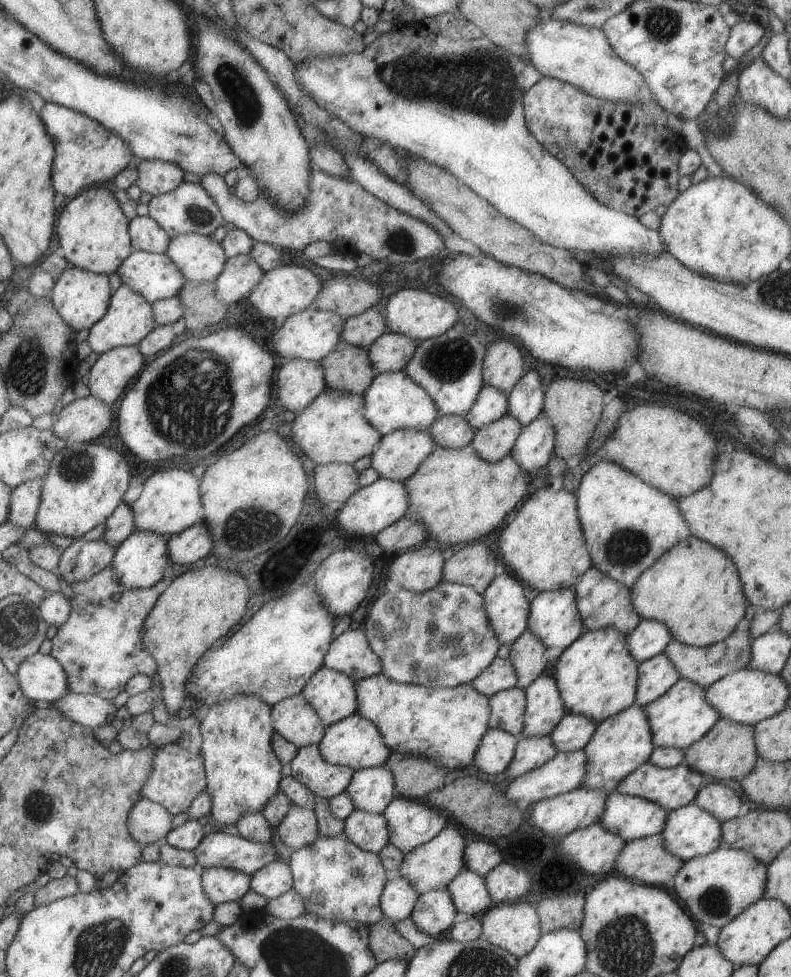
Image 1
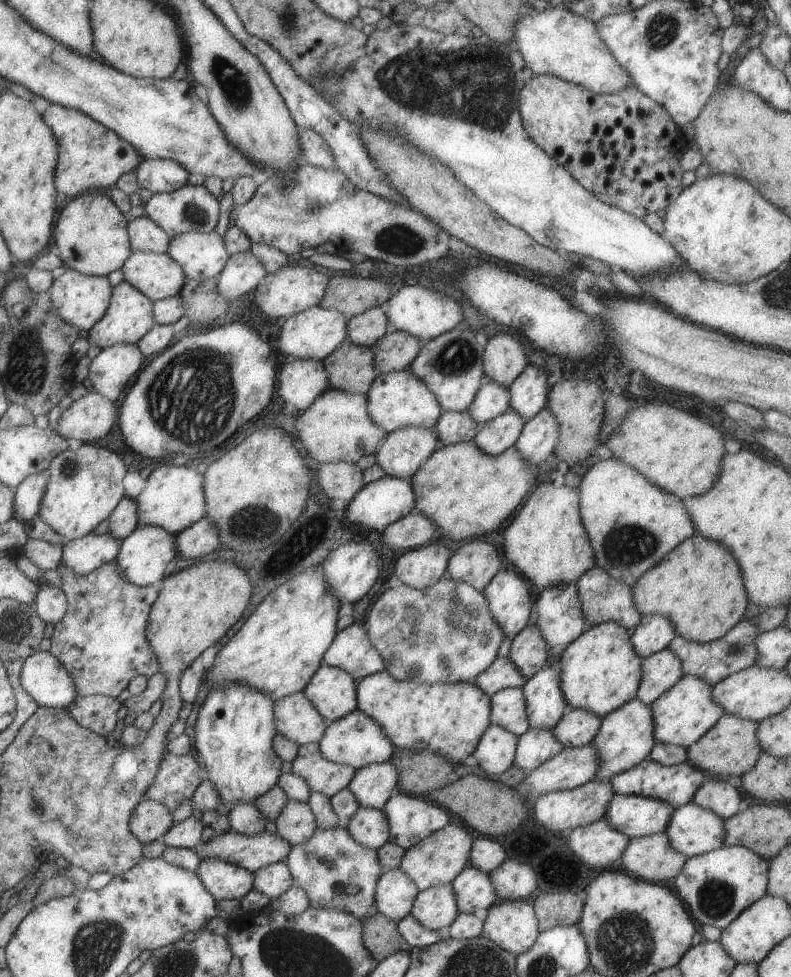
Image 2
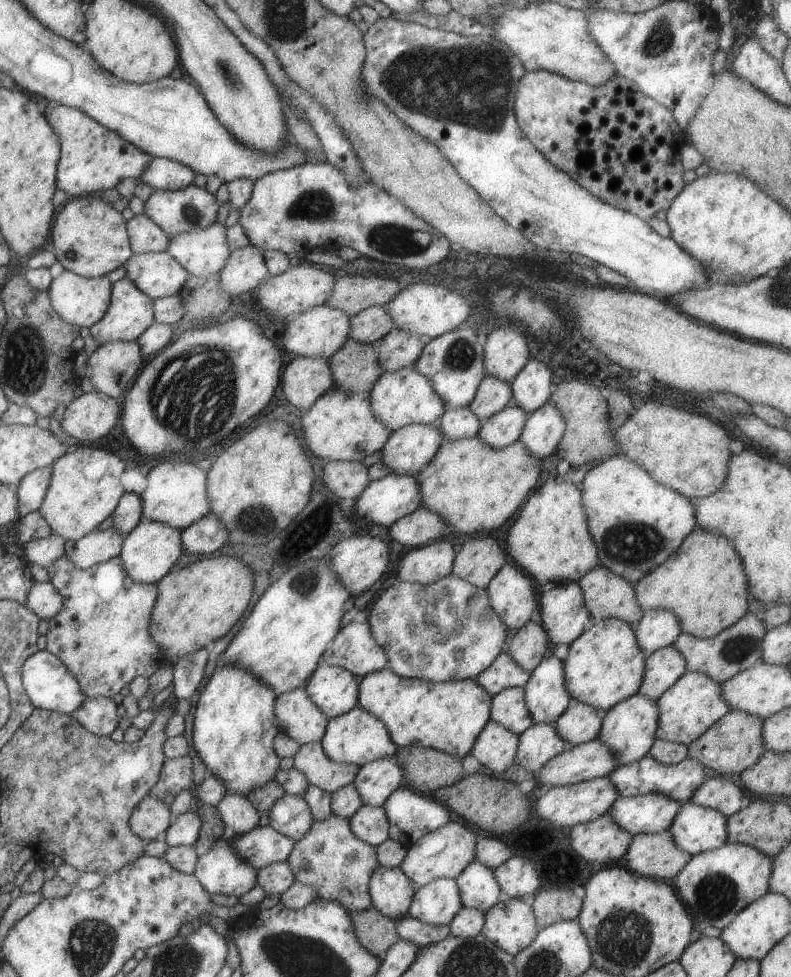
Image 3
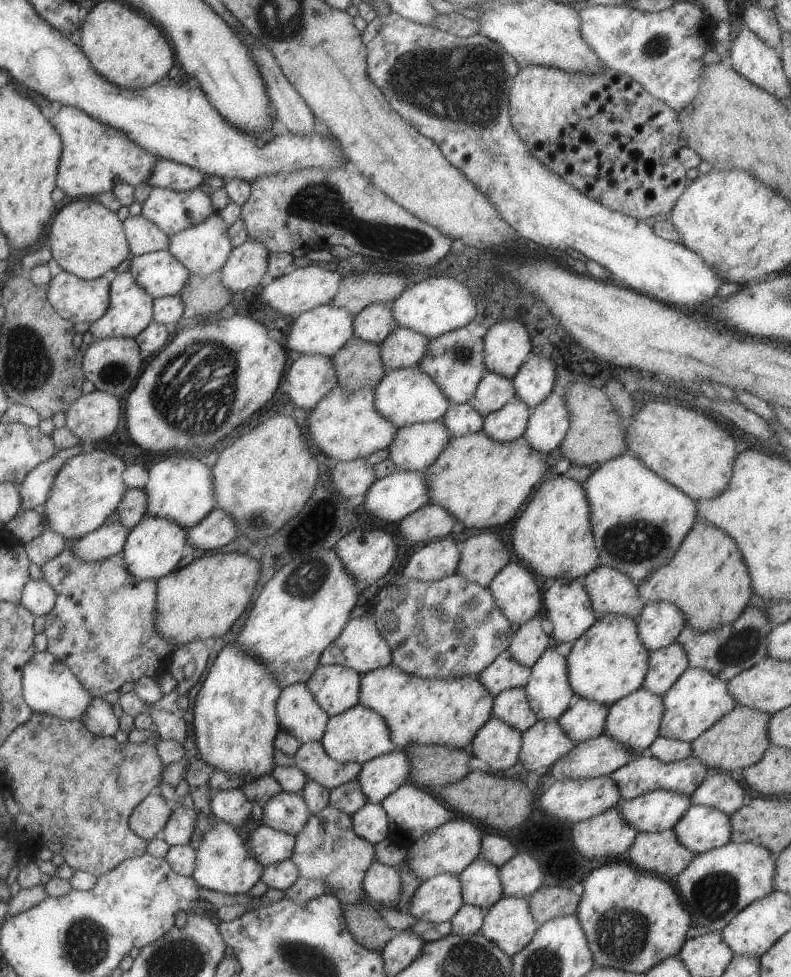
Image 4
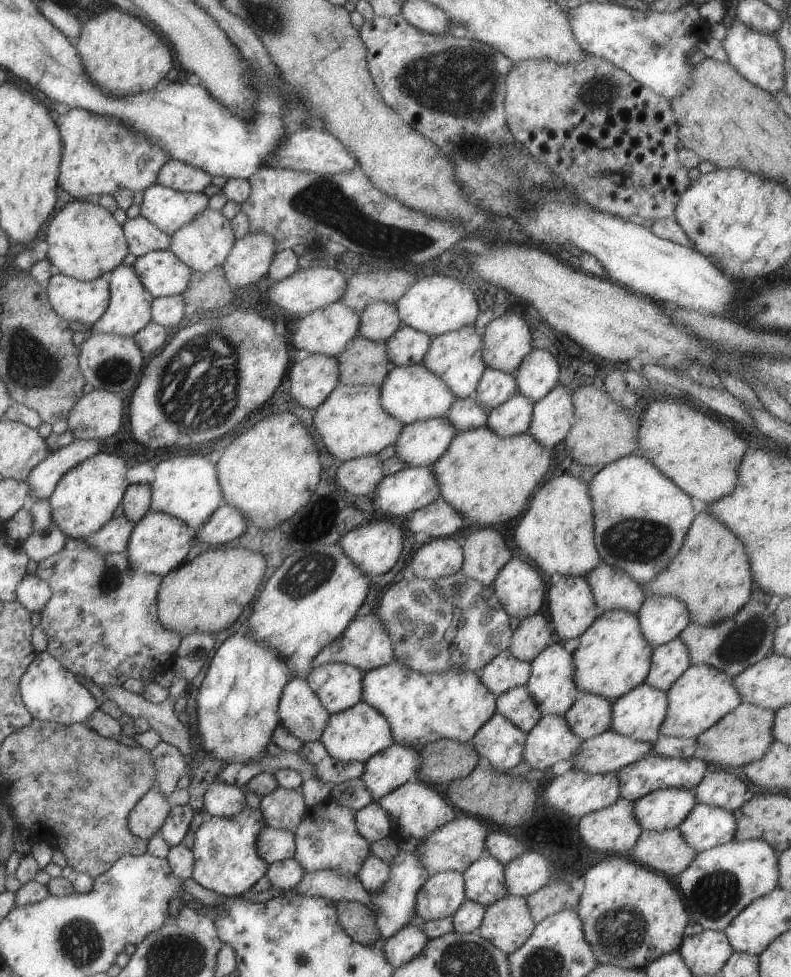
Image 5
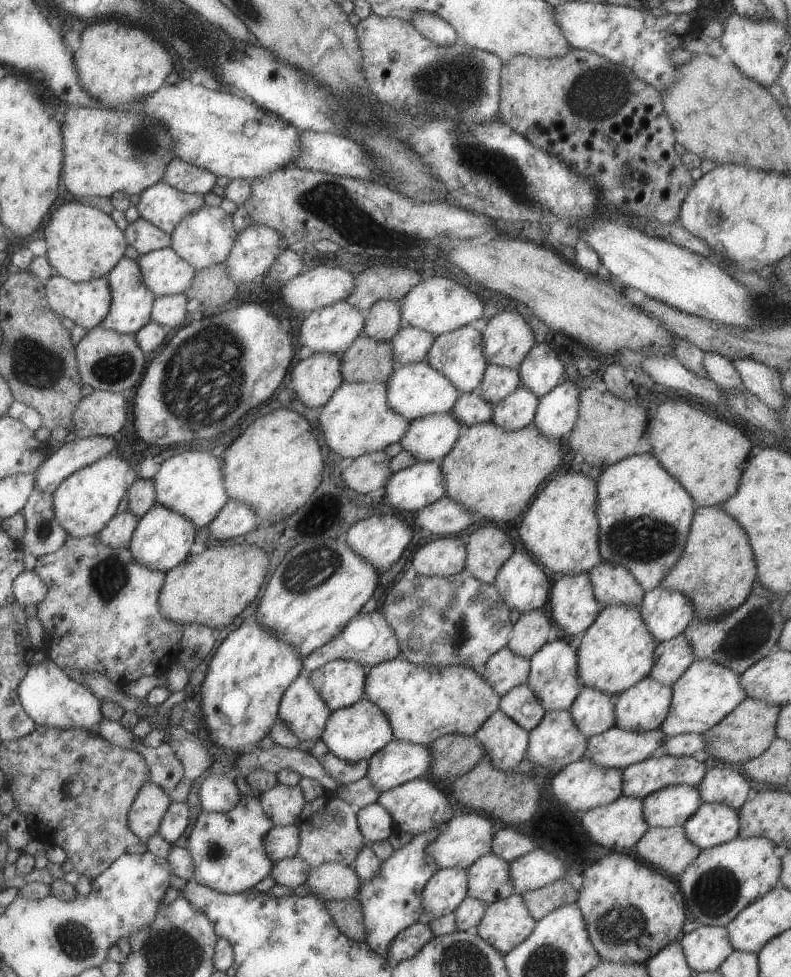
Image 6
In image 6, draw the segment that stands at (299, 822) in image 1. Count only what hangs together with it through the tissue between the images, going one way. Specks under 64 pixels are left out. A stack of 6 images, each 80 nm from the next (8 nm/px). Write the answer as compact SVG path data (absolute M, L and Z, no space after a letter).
M276 783L259 796L263 812L273 820L274 826L296 825L305 800L299 786Z

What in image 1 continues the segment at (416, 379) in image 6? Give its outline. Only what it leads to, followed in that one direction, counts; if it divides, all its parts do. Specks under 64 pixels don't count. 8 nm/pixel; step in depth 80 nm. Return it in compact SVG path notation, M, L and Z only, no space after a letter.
M403 370L379 373L361 395L365 402L363 417L381 434L381 437L398 429L426 432L439 416L429 394L406 376Z

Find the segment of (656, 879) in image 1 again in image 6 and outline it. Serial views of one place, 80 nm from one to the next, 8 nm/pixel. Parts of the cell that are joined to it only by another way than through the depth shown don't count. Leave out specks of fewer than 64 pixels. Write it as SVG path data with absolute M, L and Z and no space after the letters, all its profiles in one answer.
M682 826L649 827L635 844L637 859L667 876L679 877L699 852L700 849L685 837Z

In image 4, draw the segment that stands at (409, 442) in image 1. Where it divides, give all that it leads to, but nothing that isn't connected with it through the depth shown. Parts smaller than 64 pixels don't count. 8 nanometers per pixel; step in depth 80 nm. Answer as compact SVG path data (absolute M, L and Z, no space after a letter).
M441 420L401 427L386 449L388 460L397 471L422 472L433 464L450 438L449 430Z

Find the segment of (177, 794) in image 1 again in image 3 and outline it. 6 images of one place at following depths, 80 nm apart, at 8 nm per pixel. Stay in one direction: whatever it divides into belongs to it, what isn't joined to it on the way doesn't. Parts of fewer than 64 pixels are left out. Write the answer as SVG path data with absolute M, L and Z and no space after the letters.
M188 755L174 758L164 757L159 778L148 796L162 800L164 794L171 794L175 798L176 794L183 789L193 792L191 776L193 776L193 770Z

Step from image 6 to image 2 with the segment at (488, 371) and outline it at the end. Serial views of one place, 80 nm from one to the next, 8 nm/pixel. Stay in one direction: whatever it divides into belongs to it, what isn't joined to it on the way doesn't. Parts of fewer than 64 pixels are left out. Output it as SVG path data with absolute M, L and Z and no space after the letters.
M485 379L466 412L477 424L488 422L493 420L495 416L508 412L510 409L509 402L508 388L493 382L493 380Z

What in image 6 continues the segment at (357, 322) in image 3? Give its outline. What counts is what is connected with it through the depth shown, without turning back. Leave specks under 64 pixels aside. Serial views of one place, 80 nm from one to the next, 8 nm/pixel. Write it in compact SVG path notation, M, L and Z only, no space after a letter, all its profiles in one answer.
M400 301L375 302L364 313L363 332L372 340L390 341L395 332L403 326L400 314Z

